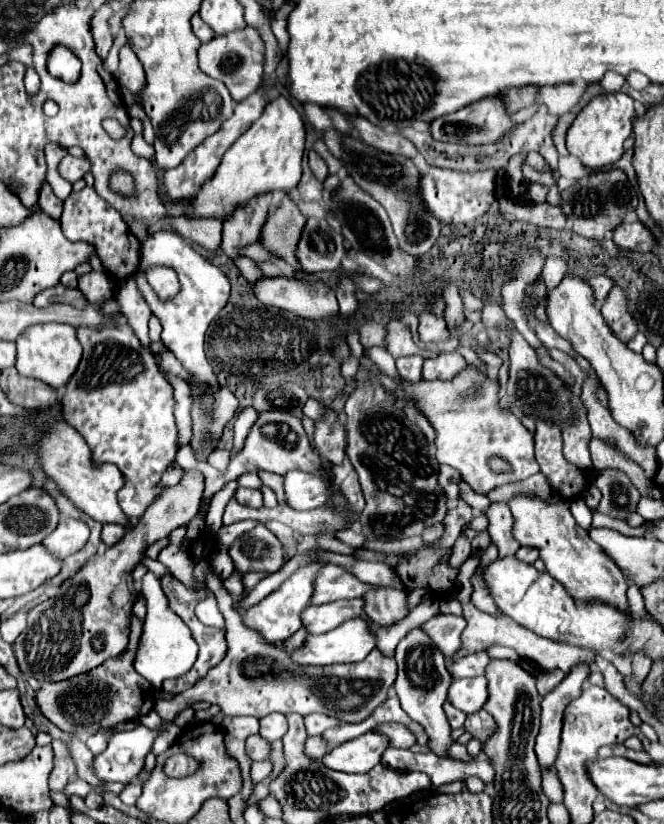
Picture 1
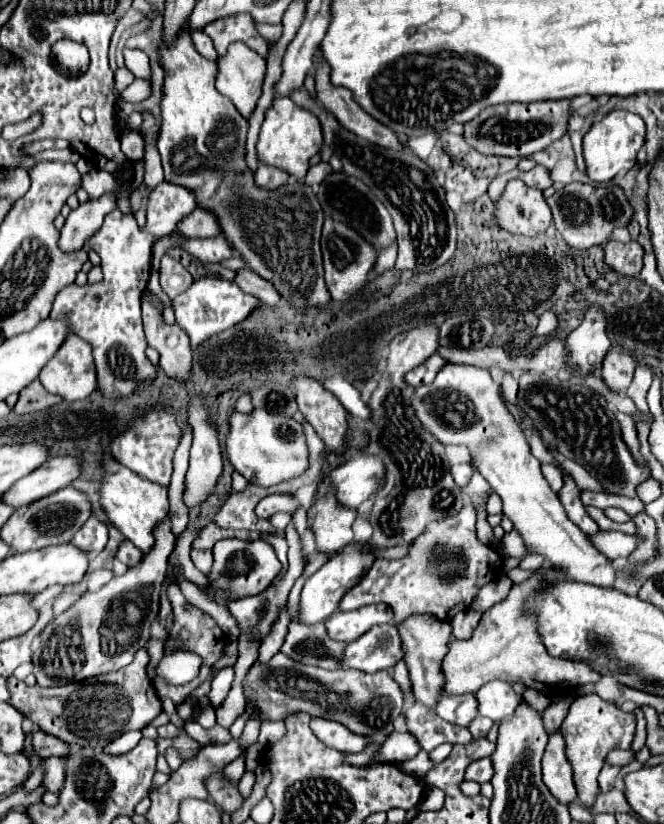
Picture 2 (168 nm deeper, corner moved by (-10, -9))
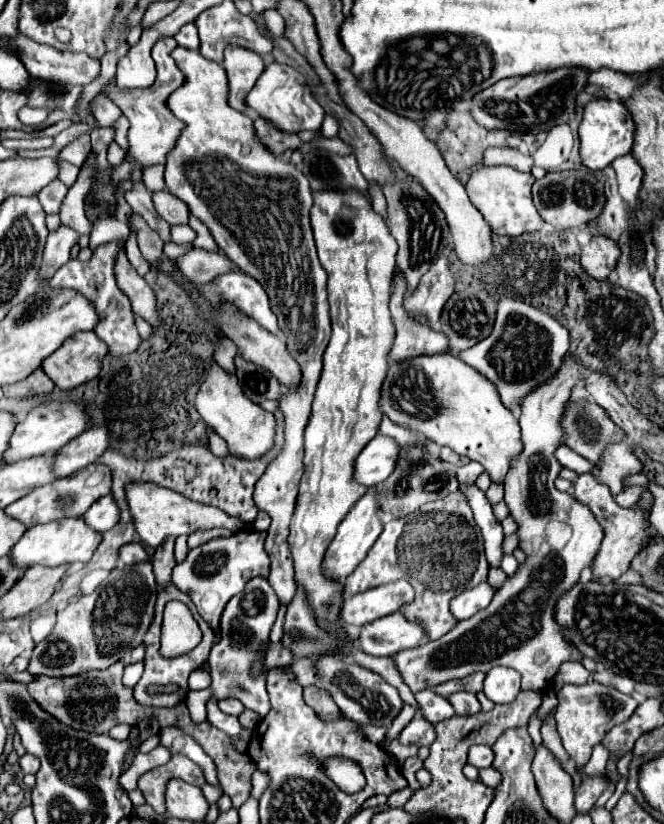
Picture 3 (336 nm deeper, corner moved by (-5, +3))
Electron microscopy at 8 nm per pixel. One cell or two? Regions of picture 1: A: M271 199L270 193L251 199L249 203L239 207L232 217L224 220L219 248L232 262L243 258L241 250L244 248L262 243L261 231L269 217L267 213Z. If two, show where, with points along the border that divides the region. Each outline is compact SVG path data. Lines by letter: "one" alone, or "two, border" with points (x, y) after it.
A: one

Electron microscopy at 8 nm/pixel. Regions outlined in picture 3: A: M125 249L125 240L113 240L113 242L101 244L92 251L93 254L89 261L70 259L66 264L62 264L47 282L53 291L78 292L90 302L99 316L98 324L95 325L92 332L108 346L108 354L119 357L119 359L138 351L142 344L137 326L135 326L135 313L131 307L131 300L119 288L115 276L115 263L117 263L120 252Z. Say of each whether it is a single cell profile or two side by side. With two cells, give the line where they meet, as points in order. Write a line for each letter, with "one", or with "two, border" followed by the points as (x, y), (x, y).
A: one

